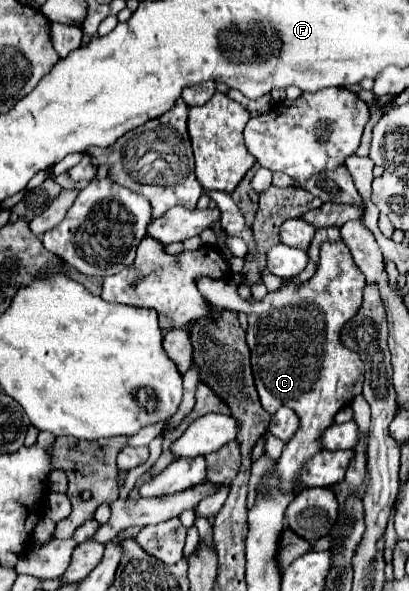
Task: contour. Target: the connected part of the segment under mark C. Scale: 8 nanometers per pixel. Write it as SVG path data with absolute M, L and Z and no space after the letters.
M341 239L321 245L319 265L309 281L301 285L293 279L283 281L281 289L267 293L261 301L241 299L233 279L199 277L197 281L199 293L203 293L213 307L247 315L247 345L251 349L251 365L263 409L275 413L281 405L287 405L299 417L299 429L285 443L277 461L283 491L293 493L293 481L301 467L321 451L319 437L323 429L333 423L341 407L347 407L361 393L363 363L359 353L341 343L341 329L359 311L363 287L365 277Z

